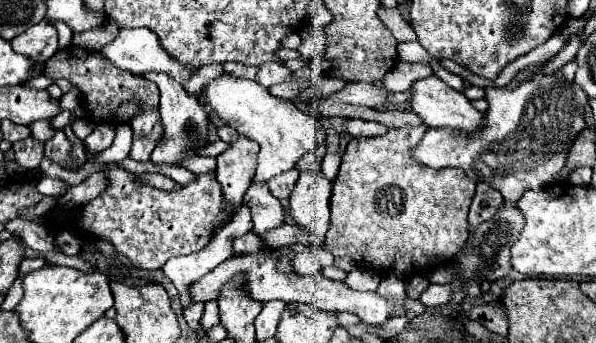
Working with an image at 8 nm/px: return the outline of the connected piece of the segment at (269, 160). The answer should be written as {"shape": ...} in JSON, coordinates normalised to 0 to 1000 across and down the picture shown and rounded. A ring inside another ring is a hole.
{"shape":[[[372,213],[369,224],[356,230],[349,248],[342,248],[332,271],[332,289],[339,289],[346,306],[359,318],[359,329],[383,364],[393,370],[403,394],[430,411],[440,434],[440,464],[433,464],[426,534],[446,534],[453,516],[477,504],[490,493],[500,464],[520,440],[534,417],[547,405],[544,376],[530,359],[527,341],[507,329],[490,294],[456,277],[446,254],[433,248],[423,230],[393,224],[389,213]],[[534,405],[534,417],[530,417]],[[460,440],[460,446],[453,446]]]}

